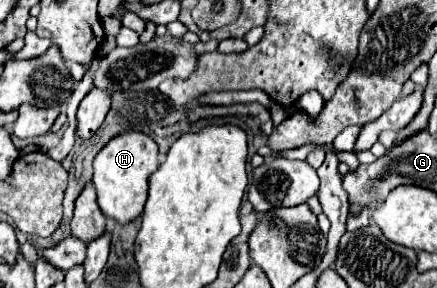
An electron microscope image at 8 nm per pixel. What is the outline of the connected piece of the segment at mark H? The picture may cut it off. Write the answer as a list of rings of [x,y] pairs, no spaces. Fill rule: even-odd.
[[[137,130],[121,132],[103,146],[103,150],[99,152],[99,156],[95,156],[95,162],[93,162],[93,170],[95,170],[93,184],[97,188],[99,208],[107,218],[113,218],[123,224],[137,218],[143,212],[147,192],[149,192],[147,180],[151,172],[155,172],[155,168],[159,166],[157,156],[159,156],[157,142],[149,134],[143,134]]]

